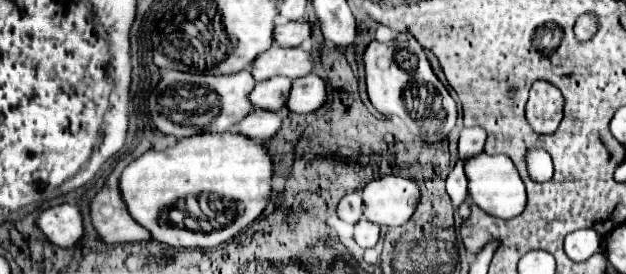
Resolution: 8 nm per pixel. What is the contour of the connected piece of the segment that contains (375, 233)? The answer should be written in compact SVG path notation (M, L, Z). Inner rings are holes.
M359 222L355 226L355 242L363 248L375 248L377 240L379 240L379 234L381 234L381 228L373 222Z

